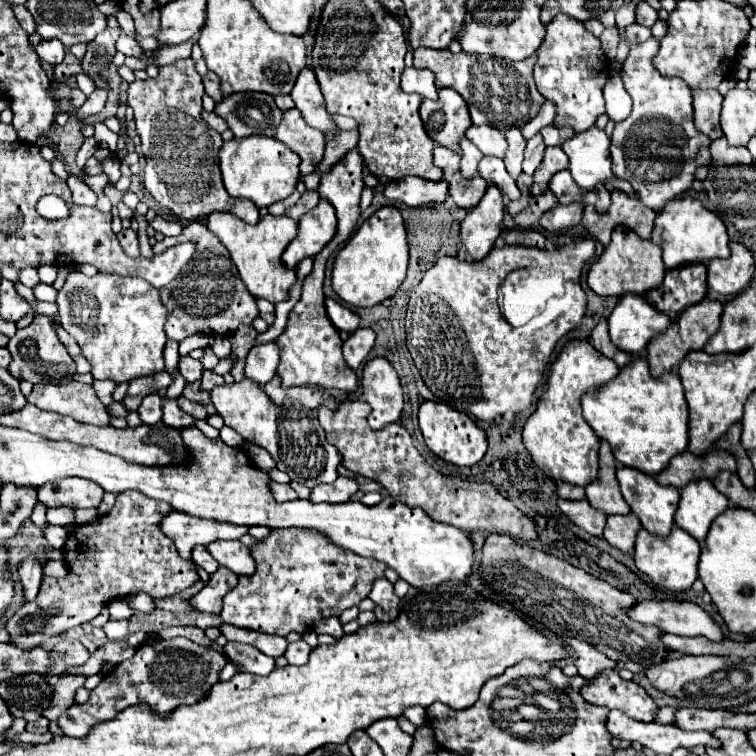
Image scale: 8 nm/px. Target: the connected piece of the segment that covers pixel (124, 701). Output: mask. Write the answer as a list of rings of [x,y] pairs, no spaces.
[[[175,637],[175,639],[169,639],[169,641],[163,641],[163,639],[151,639],[151,641],[145,641],[143,645],[139,645],[135,649],[135,655],[119,665],[115,665],[105,677],[103,681],[91,691],[91,697],[87,703],[83,705],[73,705],[67,715],[61,715],[59,717],[59,727],[63,729],[65,735],[71,735],[71,737],[83,737],[91,725],[95,723],[101,723],[101,721],[107,721],[107,719],[113,719],[119,711],[127,709],[129,705],[137,705],[137,703],[147,703],[155,713],[159,715],[165,715],[165,713],[171,713],[175,707],[179,705],[193,705],[197,703],[199,699],[205,697],[205,693],[211,689],[211,685],[215,685],[219,681],[219,671],[223,669],[223,665],[227,663],[227,657],[223,653],[217,653],[213,647],[201,647],[201,645],[195,645],[193,641],[185,639],[185,637]]]

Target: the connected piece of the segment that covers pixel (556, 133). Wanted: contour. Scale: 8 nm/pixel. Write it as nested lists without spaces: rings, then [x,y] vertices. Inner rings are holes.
[[[545,127],[543,131],[541,131],[541,135],[543,135],[543,141],[545,141],[545,145],[561,145],[563,141],[561,141],[561,131],[557,129],[557,127]]]

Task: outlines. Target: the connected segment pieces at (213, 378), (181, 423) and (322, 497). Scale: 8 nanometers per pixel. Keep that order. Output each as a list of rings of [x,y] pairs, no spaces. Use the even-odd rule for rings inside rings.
[[[205,369],[205,371],[203,371],[201,385],[203,385],[203,389],[205,389],[205,391],[211,391],[215,385],[223,385],[223,383],[225,383],[225,381],[223,381],[223,377],[221,377],[221,375],[217,375],[217,373],[209,371],[209,369]]]
[[[165,401],[163,403],[163,423],[173,427],[173,429],[183,429],[183,427],[191,427],[195,423],[195,419],[191,415],[187,415],[185,411],[179,409],[177,401]]]
[[[337,477],[333,483],[319,485],[311,491],[311,503],[345,503],[357,491],[357,481],[351,477]]]

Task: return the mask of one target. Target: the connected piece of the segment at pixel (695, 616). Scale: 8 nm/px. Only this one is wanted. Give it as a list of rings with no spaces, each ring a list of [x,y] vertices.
[[[637,601],[625,611],[633,621],[659,627],[663,633],[695,637],[703,635],[711,641],[723,639],[721,627],[699,605],[689,601]]]

